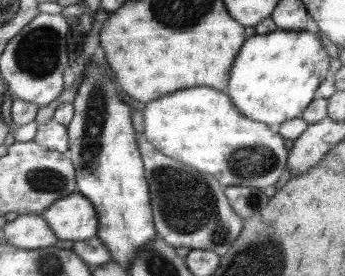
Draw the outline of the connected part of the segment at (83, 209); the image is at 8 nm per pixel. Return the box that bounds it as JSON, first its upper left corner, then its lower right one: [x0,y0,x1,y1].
[41,192,100,241]

